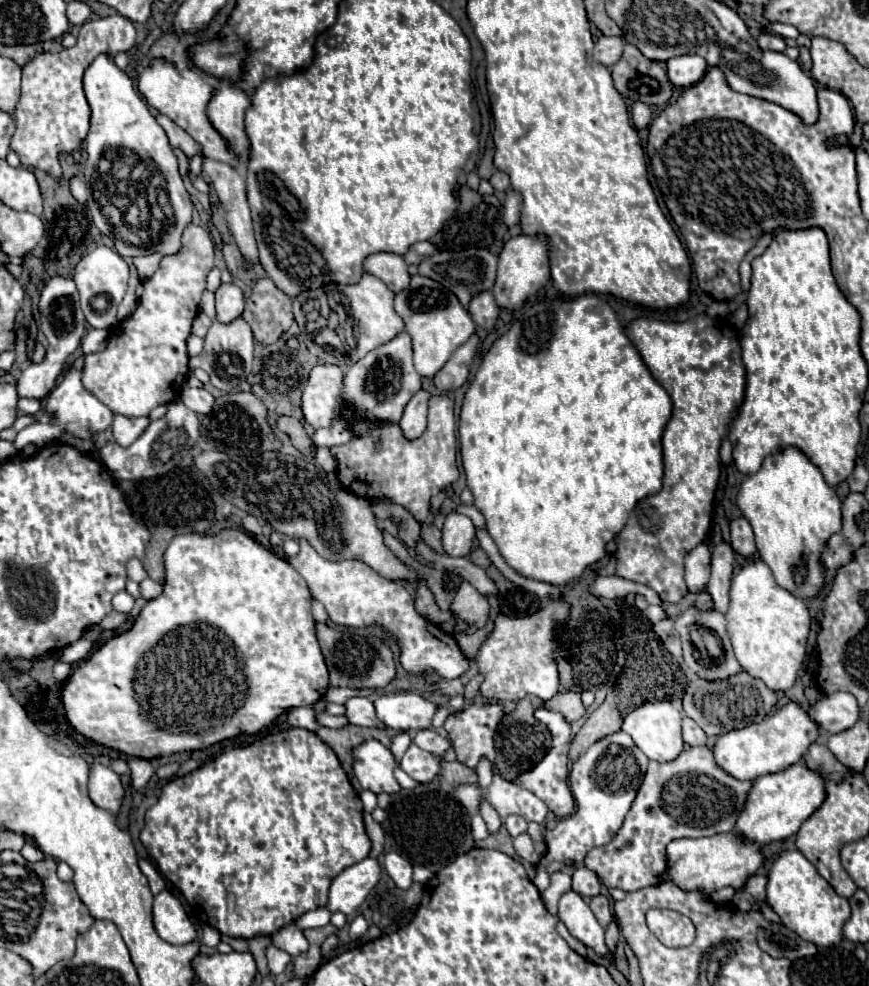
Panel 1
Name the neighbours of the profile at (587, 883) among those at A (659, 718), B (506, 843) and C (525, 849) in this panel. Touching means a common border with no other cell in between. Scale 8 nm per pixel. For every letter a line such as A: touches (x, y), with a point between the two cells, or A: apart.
A: apart
B: apart
C: apart

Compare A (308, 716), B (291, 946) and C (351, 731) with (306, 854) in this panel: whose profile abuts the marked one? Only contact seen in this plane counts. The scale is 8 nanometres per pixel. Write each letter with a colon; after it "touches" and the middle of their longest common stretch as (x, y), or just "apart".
A: touches (300, 727)
B: touches (282, 928)
C: touches (334, 752)

